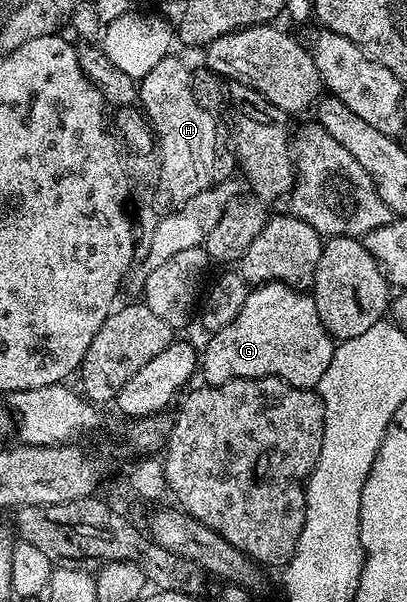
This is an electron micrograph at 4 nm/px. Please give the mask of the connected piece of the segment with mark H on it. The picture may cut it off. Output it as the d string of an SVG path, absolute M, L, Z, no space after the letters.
M171 55L160 59L148 75L140 78L137 86L140 108L157 134L162 157L157 204L167 205L165 208L170 211L188 203L192 195L211 188L215 180L214 164L218 161L218 125L190 82L191 72L191 66L186 66L177 55Z

